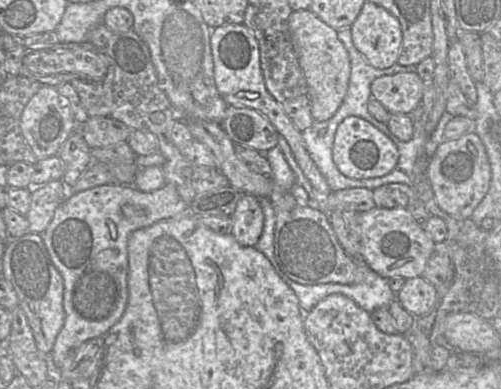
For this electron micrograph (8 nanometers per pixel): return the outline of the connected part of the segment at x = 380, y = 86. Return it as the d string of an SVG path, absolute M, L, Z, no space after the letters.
M412 72L378 77L371 84L371 97L379 101L390 114L411 114L421 105L423 80Z

